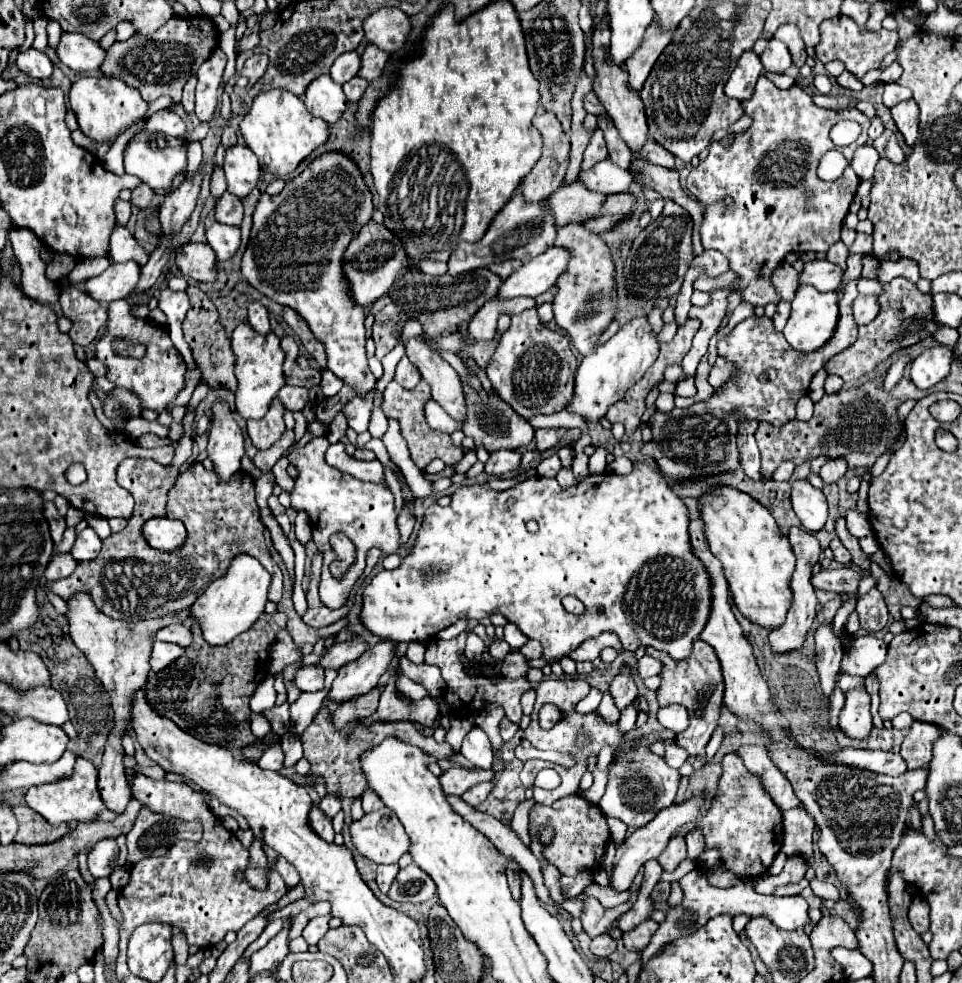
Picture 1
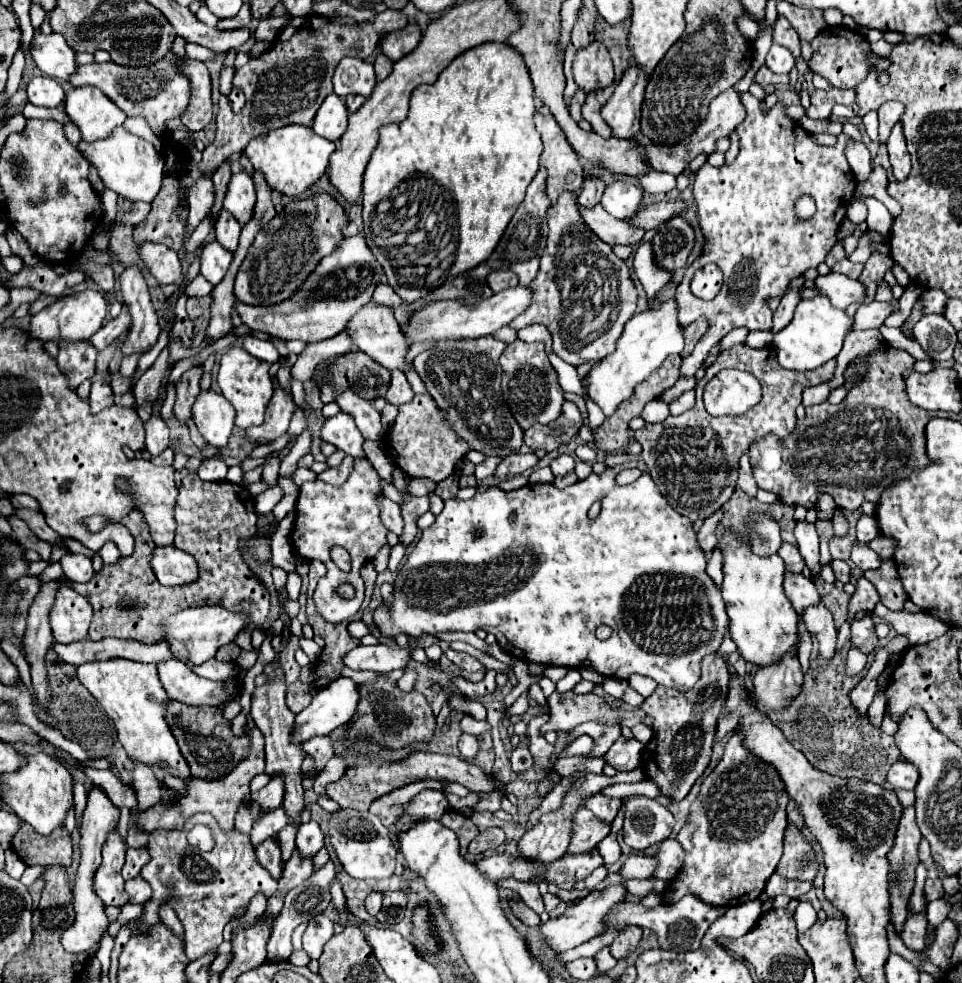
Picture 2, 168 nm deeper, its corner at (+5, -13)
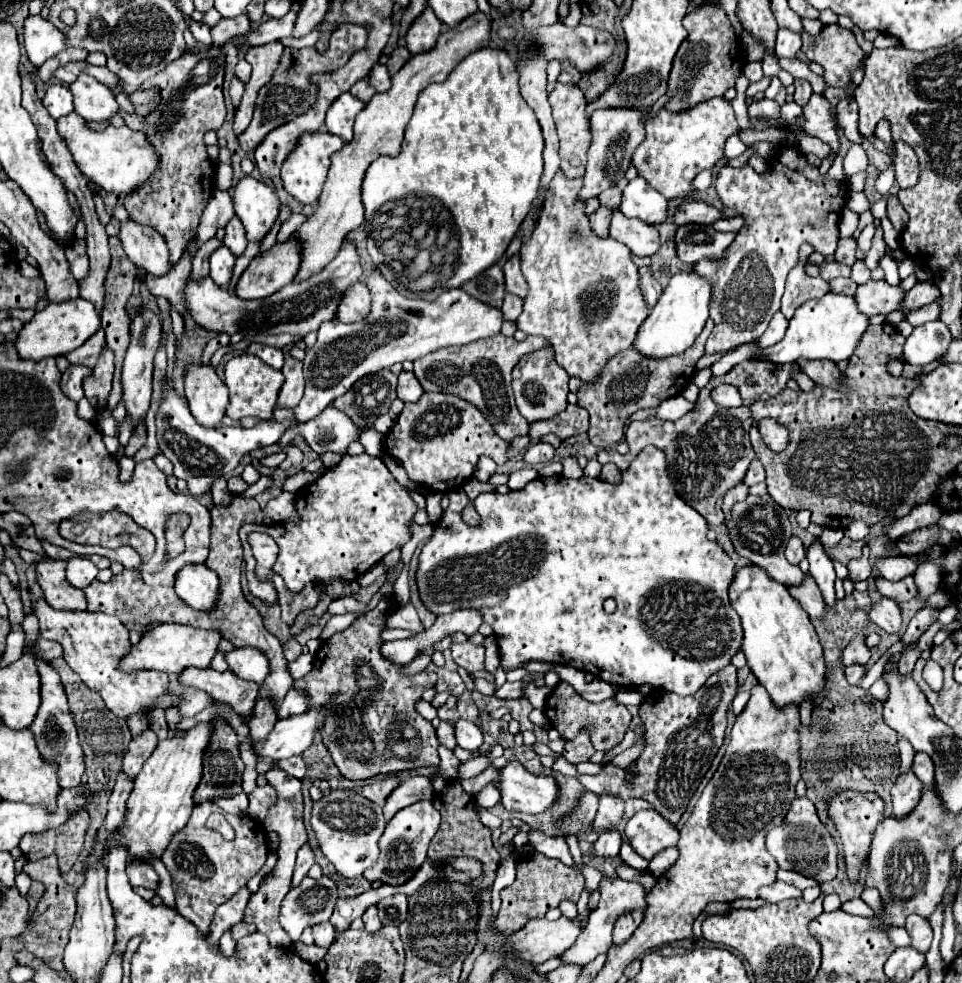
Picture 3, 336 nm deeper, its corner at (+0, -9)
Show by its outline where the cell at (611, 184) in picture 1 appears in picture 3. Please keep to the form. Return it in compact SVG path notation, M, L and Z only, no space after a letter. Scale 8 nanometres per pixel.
M641 176L627 182L619 210L627 218L639 218L647 224L659 224L667 218L667 198L653 190Z

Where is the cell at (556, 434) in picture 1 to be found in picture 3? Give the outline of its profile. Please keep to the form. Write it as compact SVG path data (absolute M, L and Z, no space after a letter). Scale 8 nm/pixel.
M569 404L565 412L557 414L557 418L549 418L545 422L531 424L529 434L531 438L539 438L543 434L555 434L561 440L565 440L575 434L587 432L587 428L589 428L589 412L577 404Z

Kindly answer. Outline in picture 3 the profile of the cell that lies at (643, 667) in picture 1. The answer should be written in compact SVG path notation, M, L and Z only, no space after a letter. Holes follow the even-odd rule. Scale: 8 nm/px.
M645 446L645 450L637 454L631 466L625 472L621 472L621 482L615 486L611 486L609 482L601 478L587 478L587 476L581 476L577 480L569 480L563 476L551 476L551 478L539 476L533 482L529 482L525 488L515 490L515 492L507 492L507 494L485 492L485 494L479 494L473 502L475 510L481 516L481 526L477 528L467 528L467 524L461 520L461 510L469 504L465 490L459 488L459 490L449 492L447 494L449 508L443 512L441 520L435 524L435 532L431 540L423 546L419 554L419 568L417 568L415 580L417 580L421 602L435 616L451 614L463 608L479 610L483 614L483 622L487 622L493 628L501 654L505 658L511 658L511 660L501 662L505 672L517 668L521 662L541 660L549 664L565 664L565 666L573 666L583 672L591 672L593 676L603 678L615 686L651 684L653 688L663 688L679 696L695 694L705 684L705 680L713 672L721 670L721 666L729 664L731 656L741 648L743 630L739 624L739 616L733 610L729 596L727 596L727 588L735 574L735 562L723 552L723 548L717 542L707 540L709 526L705 518L697 514L697 510L689 508L681 498L677 498L673 484L665 470L667 470L665 454L661 454L661 450L657 450L655 446ZM607 596L615 596L617 600L617 610L613 614L605 614L603 610L603 600Z

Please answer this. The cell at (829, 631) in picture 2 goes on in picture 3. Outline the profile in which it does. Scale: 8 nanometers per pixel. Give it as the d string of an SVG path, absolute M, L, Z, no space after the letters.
M809 574L805 576L805 582L803 582L801 586L789 588L789 592L791 592L791 596L793 596L795 600L801 602L801 606L805 608L805 612L809 614L809 618L811 618L813 622L815 622L815 620L823 622L823 620L825 620L825 616L827 616L827 604L825 604L825 600L823 600L817 584L813 582L813 578L811 578Z

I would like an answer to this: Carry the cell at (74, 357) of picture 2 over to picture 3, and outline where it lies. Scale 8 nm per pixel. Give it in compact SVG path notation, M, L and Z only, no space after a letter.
M69 364L69 368L65 370L63 378L61 378L61 390L65 396L69 396L71 400L79 402L85 394L83 394L83 380L89 376L91 368L83 366L83 364Z

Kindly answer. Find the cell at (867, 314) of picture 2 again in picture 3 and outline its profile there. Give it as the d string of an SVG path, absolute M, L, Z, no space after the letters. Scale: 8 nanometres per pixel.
M919 282L919 284L915 284L909 292L905 292L899 310L901 310L903 314L907 314L907 312L911 312L911 310L917 310L917 308L921 308L923 304L933 302L933 298L937 298L937 294L939 294L939 288L937 288L935 284Z

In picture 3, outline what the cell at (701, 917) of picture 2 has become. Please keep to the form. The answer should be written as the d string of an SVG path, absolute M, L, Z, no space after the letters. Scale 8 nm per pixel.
M603 878L601 884L599 884L599 890L601 890L599 906L597 906L597 910L593 910L593 914L589 914L589 920L587 920L585 930L581 932L581 938L577 938L577 942L563 954L565 964L581 964L583 966L583 964L589 964L597 954L605 954L611 946L611 932L613 932L617 918L631 912L631 910L645 912L645 908L647 908L645 906L644 888L637 882Z

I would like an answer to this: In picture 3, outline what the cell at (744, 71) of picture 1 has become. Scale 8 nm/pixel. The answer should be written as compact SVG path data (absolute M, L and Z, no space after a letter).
M719 96L685 114L669 114L667 110L661 110L653 120L647 120L645 130L645 140L633 154L633 164L639 170L639 176L647 178L649 184L657 192L667 194L667 198L685 198L693 190L691 180L695 174L715 166L723 158L723 144L739 130L739 126L731 102Z

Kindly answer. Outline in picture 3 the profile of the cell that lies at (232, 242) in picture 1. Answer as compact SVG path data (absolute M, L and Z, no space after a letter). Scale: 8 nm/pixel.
M219 246L211 258L211 278L217 286L225 286L231 278L231 272L233 272L233 264L235 264L235 256L233 252L227 248L227 246Z

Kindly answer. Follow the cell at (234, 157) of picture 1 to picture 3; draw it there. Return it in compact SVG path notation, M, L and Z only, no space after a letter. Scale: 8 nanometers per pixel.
M245 176L233 188L233 206L247 230L247 240L261 240L277 220L281 202L269 184Z

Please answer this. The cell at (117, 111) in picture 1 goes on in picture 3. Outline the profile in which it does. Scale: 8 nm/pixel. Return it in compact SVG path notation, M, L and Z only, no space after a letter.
M79 76L69 90L73 92L73 104L75 112L83 120L93 120L93 122L105 122L111 120L113 116L119 114L121 106L115 100L115 94L95 80L93 76Z

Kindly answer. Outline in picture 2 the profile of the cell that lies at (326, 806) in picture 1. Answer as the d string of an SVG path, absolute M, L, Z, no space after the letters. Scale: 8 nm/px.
M306 822L298 828L296 834L296 848L300 854L308 854L308 858L314 858L318 850L324 846L324 834L320 832L320 826L316 822Z

